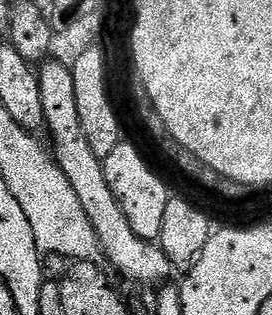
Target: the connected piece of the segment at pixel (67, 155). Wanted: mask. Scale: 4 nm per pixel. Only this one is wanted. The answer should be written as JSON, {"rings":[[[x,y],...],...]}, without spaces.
{"rings":[[[44,63],[37,75],[41,86],[41,110],[45,110],[45,128],[48,133],[51,131],[53,159],[65,178],[69,178],[69,186],[73,186],[73,194],[77,194],[81,210],[85,210],[89,222],[93,222],[109,264],[111,260],[112,266],[127,280],[136,280],[139,284],[162,285],[162,280],[173,272],[173,266],[167,261],[167,255],[158,243],[142,240],[137,234],[133,234],[129,220],[115,201],[113,190],[109,190],[109,182],[105,182],[103,162],[97,158],[97,154],[93,154],[93,150],[89,150],[85,130],[81,130],[81,117],[77,114],[77,90],[73,90],[71,69],[66,63],[51,63]]]}

